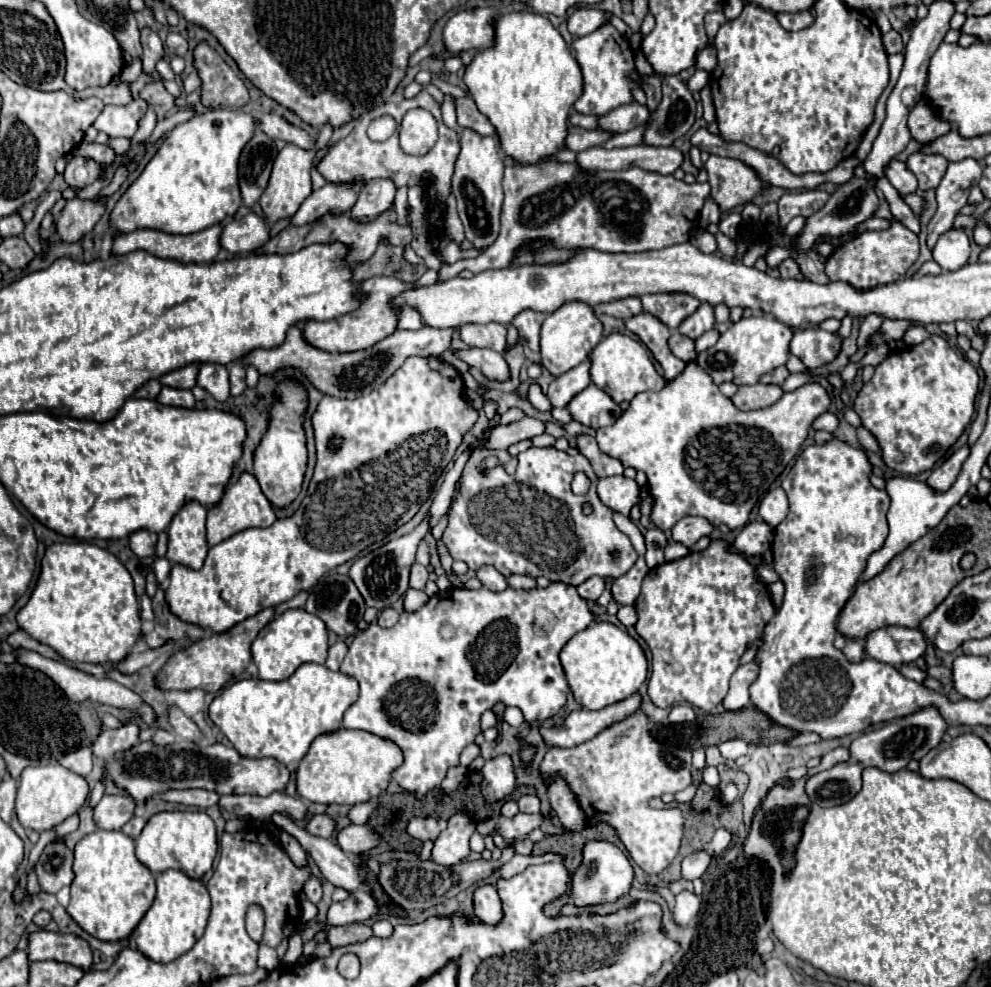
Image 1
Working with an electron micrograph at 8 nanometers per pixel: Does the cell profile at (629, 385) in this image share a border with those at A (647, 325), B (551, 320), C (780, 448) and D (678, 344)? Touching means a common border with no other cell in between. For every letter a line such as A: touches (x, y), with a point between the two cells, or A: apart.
A: touches (640, 340)
B: touches (594, 347)
C: touches (648, 390)
D: apart

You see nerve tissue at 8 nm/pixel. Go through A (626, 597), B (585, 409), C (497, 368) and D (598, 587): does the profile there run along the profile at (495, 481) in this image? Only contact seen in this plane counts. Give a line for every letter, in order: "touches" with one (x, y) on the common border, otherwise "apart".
A: touches (628, 569)
B: apart
C: apart
D: touches (591, 576)

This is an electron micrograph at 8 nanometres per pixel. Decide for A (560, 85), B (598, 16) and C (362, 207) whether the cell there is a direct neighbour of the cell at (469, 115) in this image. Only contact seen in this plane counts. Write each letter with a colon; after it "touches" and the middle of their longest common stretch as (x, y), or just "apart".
A: touches (483, 114)
B: apart
C: apart

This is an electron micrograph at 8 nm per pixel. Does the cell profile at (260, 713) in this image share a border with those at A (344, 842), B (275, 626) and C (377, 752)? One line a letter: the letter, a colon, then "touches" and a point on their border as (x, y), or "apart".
A: apart
B: touches (290, 675)
C: touches (313, 741)

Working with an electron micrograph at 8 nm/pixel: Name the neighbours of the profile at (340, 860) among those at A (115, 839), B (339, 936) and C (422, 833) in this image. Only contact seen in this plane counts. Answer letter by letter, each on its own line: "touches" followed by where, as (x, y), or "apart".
A: apart
B: apart
C: apart

